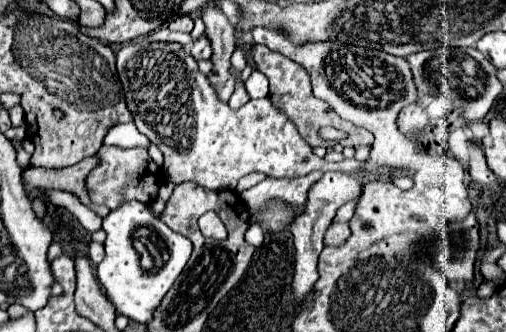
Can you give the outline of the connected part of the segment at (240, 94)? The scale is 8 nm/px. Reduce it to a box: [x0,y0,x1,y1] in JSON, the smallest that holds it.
[228,66,249,108]

